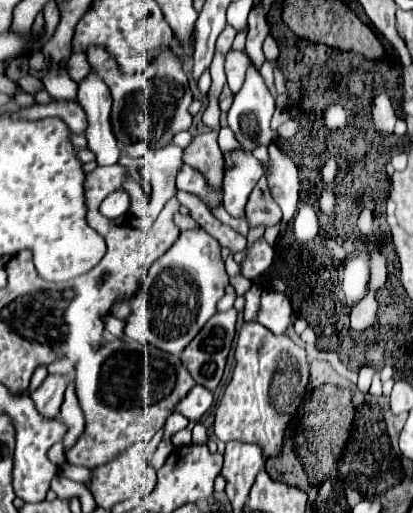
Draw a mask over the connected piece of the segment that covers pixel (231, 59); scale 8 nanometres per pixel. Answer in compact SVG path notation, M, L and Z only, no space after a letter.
M229 50L225 54L225 74L227 74L227 86L235 94L241 88L241 82L245 82L245 66L249 66L249 58L243 52Z

